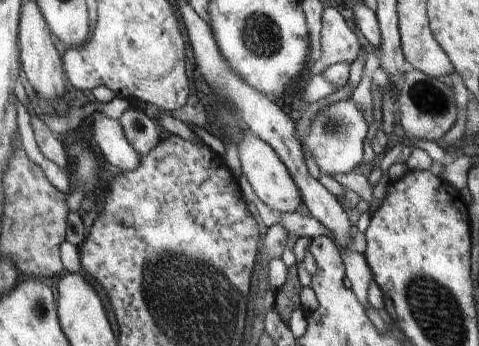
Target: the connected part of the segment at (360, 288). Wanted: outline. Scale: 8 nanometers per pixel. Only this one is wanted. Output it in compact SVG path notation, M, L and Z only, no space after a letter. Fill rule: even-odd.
M338 246L338 252L340 252L340 258L344 262L346 278L352 284L350 290L356 294L362 308L370 308L370 304L368 304L368 284L372 282L372 272L370 272L364 256L360 256L358 252L350 252L342 246Z

